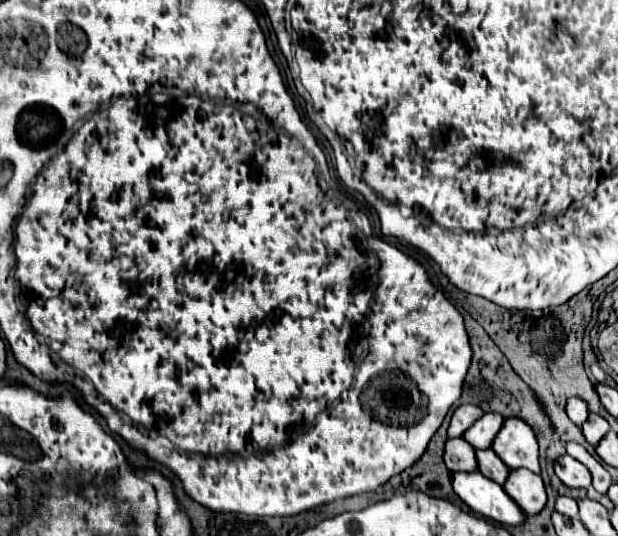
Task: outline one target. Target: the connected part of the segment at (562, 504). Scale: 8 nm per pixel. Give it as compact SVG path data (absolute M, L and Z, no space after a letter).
M558 496L556 510L568 518L576 518L578 516L578 502L574 498L568 498L568 496Z

